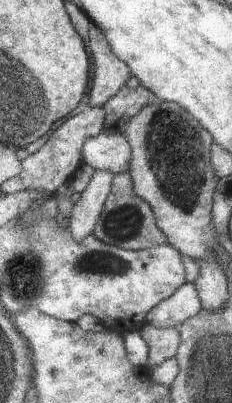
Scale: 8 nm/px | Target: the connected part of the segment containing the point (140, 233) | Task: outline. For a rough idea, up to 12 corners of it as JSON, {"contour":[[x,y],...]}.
{"contour":[[129,172],[113,175],[93,234],[145,250],[169,243]]}

